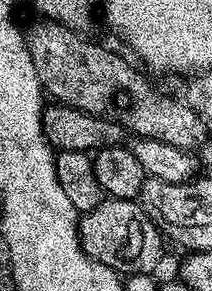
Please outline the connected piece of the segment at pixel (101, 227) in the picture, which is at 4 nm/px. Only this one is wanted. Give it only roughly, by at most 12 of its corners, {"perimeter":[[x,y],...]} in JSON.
{"perimeter":[[140,202],[80,216],[83,250],[118,273],[156,272],[161,228]]}

